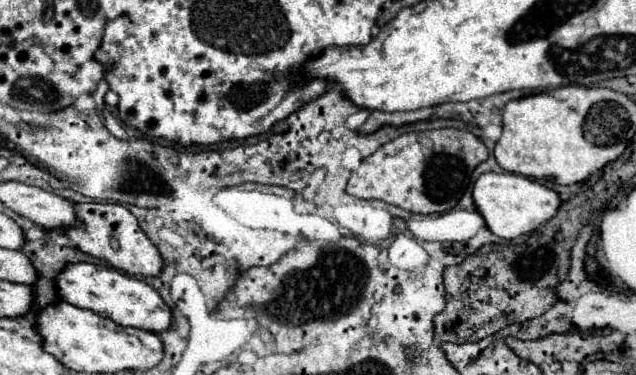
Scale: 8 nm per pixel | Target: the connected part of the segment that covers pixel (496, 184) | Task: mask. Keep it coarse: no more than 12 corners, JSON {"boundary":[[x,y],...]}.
{"boundary":[[484,173],[472,191],[506,241],[560,209],[556,191],[516,173]]}

